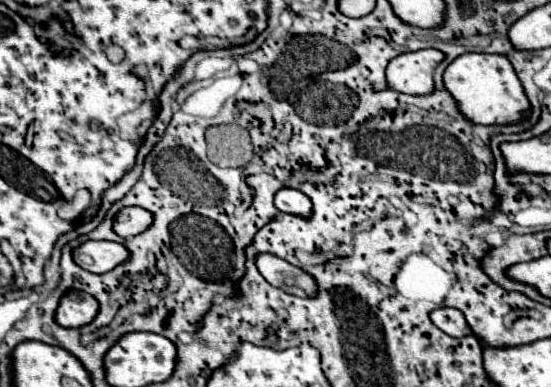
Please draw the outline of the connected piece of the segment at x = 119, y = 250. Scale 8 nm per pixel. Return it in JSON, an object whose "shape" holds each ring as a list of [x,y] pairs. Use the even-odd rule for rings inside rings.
{"shape":[[[85,241],[73,249],[73,261],[91,273],[107,273],[127,257],[129,251],[123,245],[111,241]]]}

